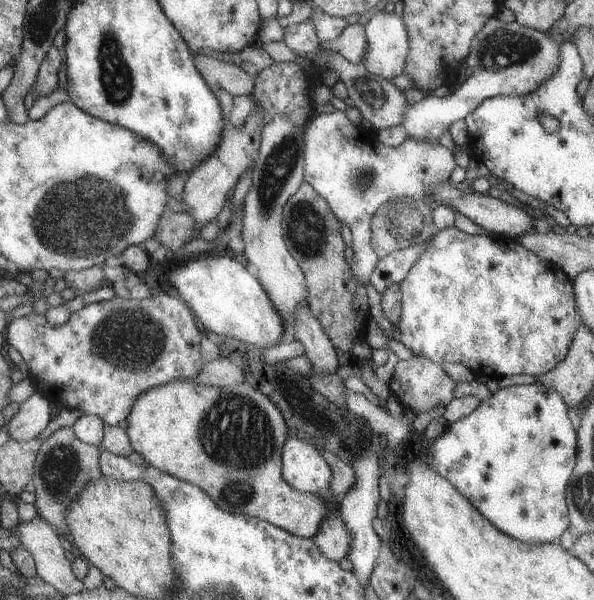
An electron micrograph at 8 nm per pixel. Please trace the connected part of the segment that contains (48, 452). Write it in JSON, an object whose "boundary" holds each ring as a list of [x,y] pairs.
{"boundary":[[[64,427],[54,432],[43,443],[36,462],[36,473],[33,482],[33,490],[36,493],[36,508],[38,514],[47,519],[63,537],[72,537],[69,524],[69,511],[73,503],[83,495],[83,491],[89,487],[91,481],[103,479],[103,467],[101,467],[101,447],[87,444],[82,441],[74,427]]]}

